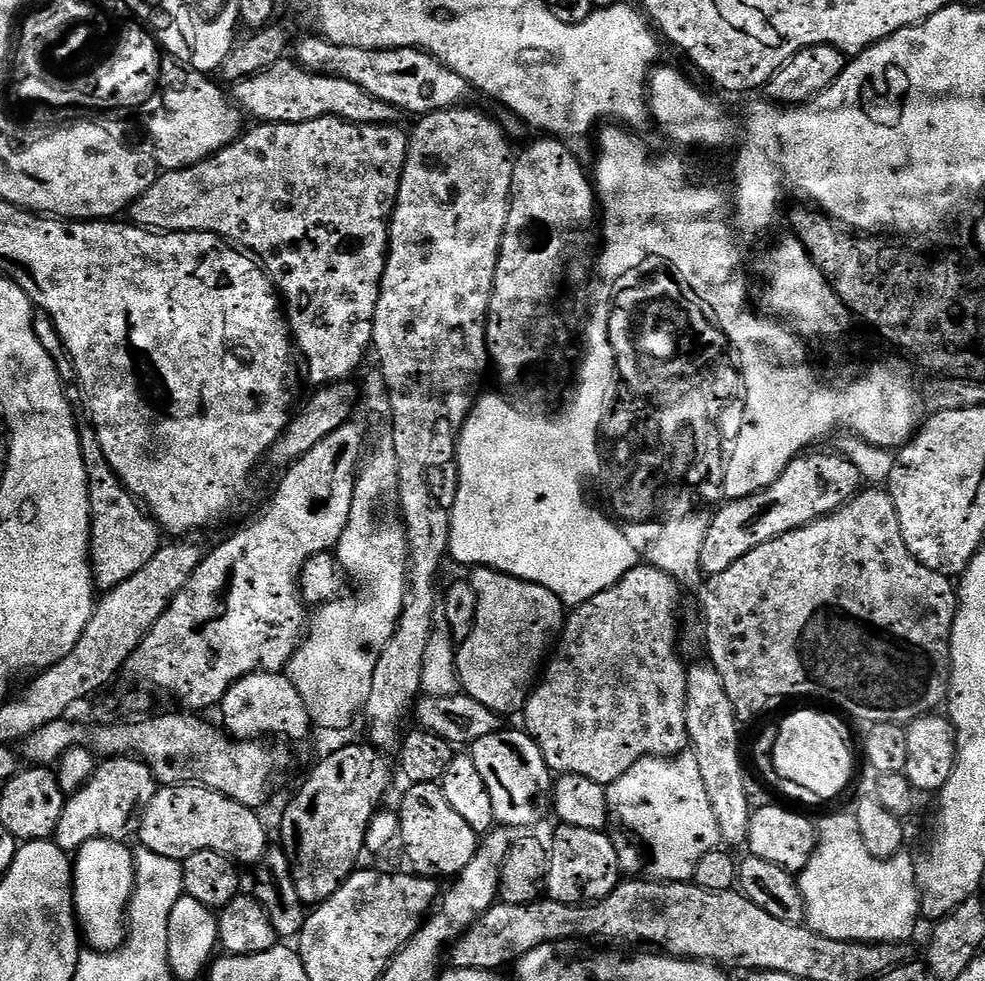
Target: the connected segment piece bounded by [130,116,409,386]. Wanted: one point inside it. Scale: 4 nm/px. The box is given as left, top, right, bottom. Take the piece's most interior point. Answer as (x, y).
(311, 201)

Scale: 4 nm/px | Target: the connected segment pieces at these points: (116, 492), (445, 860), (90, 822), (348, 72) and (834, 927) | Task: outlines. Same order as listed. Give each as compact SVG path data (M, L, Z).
M77 419L76 429L80 439L82 462L86 466L88 501L92 511L92 577L96 580L97 589L105 593L134 578L134 574L138 574L138 570L142 570L142 566L146 566L146 562L154 558L154 554L162 547L162 529L117 478L110 462L106 462L106 454L102 454L102 442L98 442L96 428L91 419Z
M439 783L414 784L400 800L399 847L404 847L404 856L412 863L411 871L425 878L455 878L460 875L474 858L478 847L478 834L450 810L446 794Z
M108 758L97 767L88 783L65 799L54 843L63 852L75 854L91 840L127 841L127 828L148 809L156 797L156 775L139 758Z
M318 34L311 35L305 40L295 41L295 63L319 76L337 76L346 82L354 82L354 86L360 86L366 94L400 109L401 113L413 112L413 117L416 118L428 116L431 112L441 112L463 105L467 101L464 99L470 94L473 95L474 89L466 82L466 78L447 68L431 52L421 52L418 48L350 48L332 44Z
M855 815L828 816L818 824L816 853L798 876L807 927L835 940L855 941L862 944L903 945L916 932L916 919L921 919L920 887L916 885L916 862L907 851L901 850L889 860L879 860L866 850L858 830Z

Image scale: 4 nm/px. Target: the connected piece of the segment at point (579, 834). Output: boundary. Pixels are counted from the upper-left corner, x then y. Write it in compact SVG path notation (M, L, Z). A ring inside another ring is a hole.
M569 824L557 827L557 829L552 836L552 844L550 840L548 853L547 899L557 900L563 904L596 904L599 900L605 900L622 882L622 865L617 841L615 839L612 841L607 831L582 830L582 826Z

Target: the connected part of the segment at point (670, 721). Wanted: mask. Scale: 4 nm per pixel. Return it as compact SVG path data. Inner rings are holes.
M640 562L617 584L586 603L575 605L567 613L564 631L522 709L523 727L542 750L553 773L581 776L607 786L645 757L675 758L689 747L686 730L688 668L680 661L680 652L676 649L676 611L680 608L680 595L682 589L676 581L651 564Z

